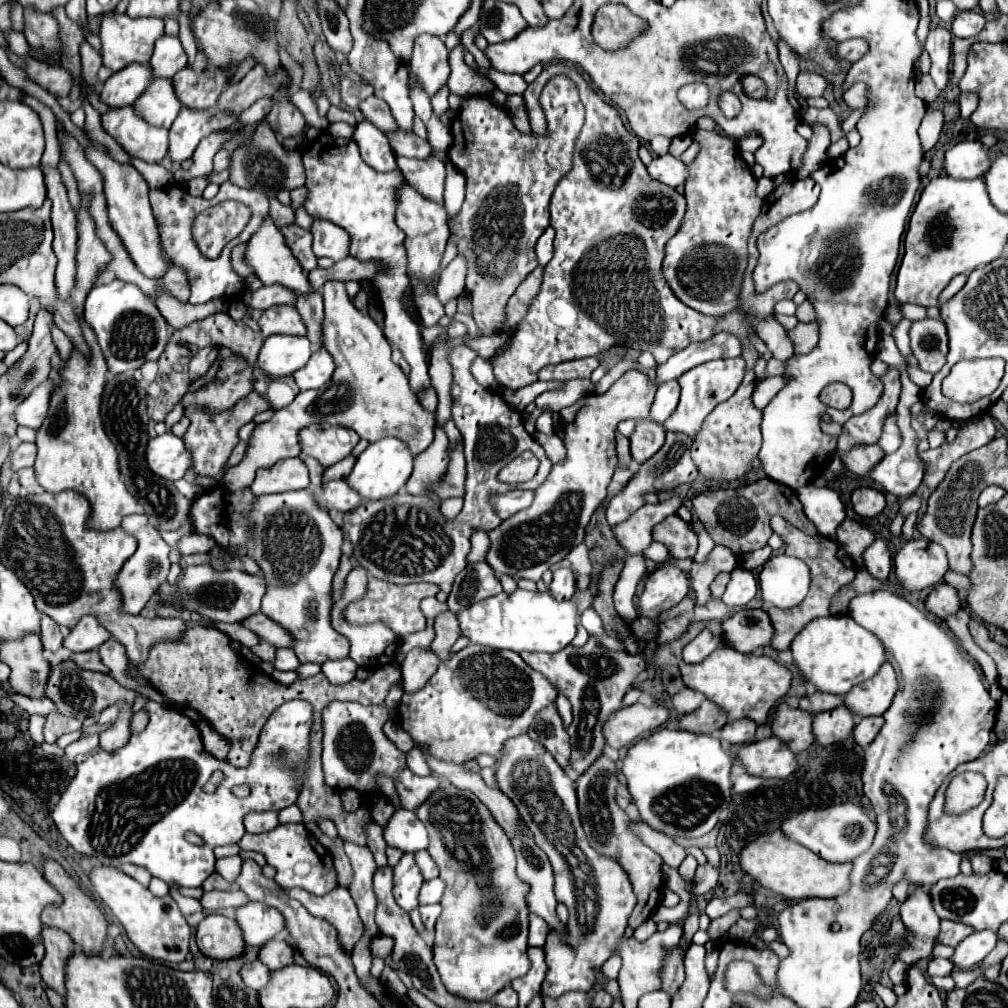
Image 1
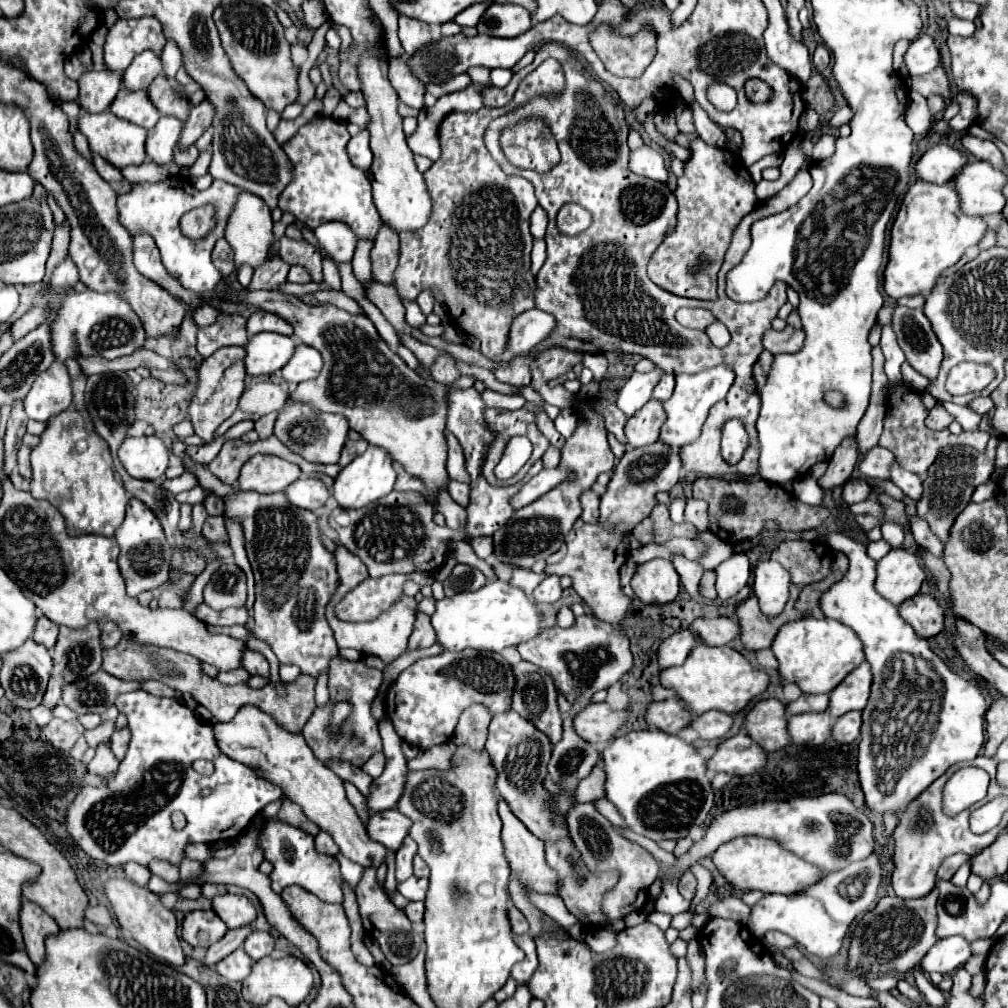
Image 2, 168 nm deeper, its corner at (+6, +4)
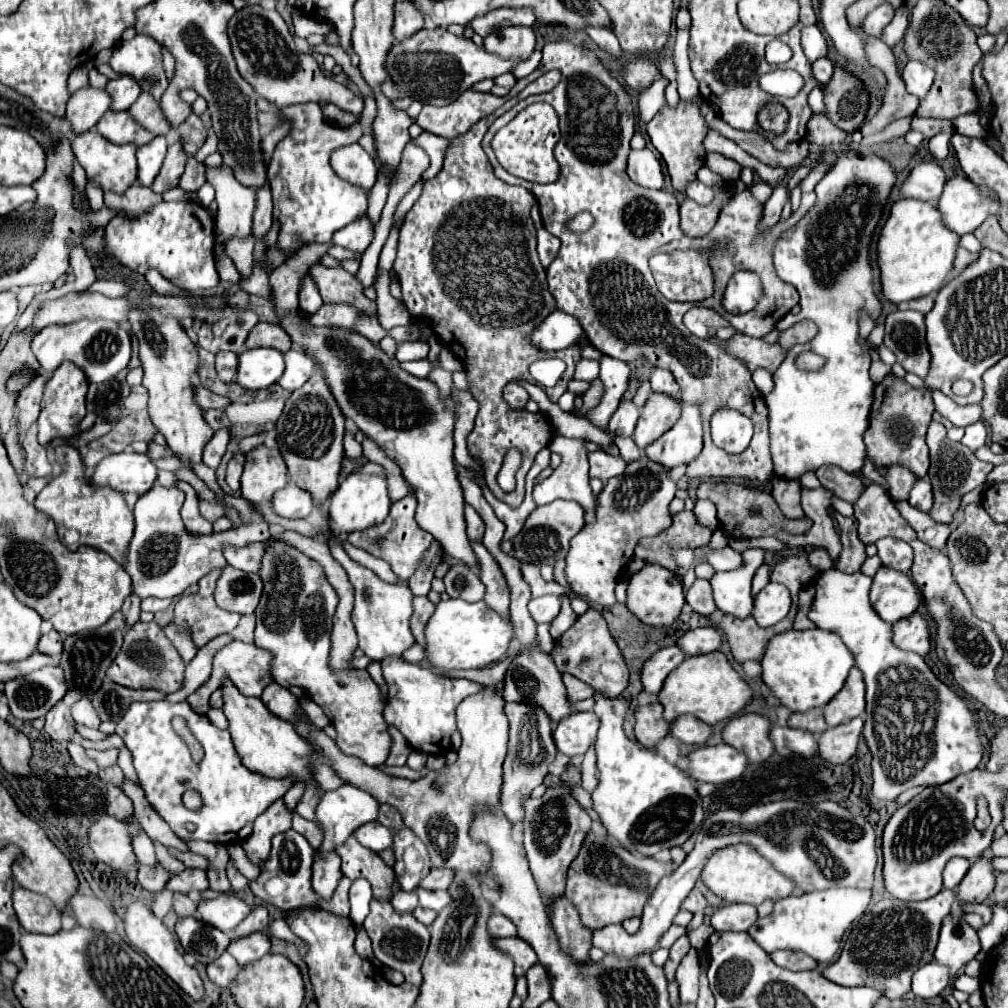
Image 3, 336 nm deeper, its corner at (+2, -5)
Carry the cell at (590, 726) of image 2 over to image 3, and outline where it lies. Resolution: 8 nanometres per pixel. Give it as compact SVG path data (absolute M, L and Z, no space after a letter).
M577 711L567 715L557 723L557 729L553 729L553 741L557 751L565 753L567 757L583 755L589 749L589 745L595 743L597 727L599 719L593 711Z

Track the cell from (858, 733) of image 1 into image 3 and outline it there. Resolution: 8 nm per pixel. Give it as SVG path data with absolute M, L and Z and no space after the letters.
M857 717L845 725L837 725L833 729L823 731L817 739L819 757L833 765L845 763L847 759L851 759L855 755L861 729L863 729L863 719Z

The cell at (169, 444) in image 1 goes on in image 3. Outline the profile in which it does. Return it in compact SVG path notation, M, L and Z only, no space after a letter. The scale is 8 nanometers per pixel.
M123 451L101 459L89 481L93 487L111 487L119 493L133 491L143 495L153 487L155 479L157 467L147 455Z

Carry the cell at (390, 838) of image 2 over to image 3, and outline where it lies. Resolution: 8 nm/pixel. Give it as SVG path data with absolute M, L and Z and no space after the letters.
M371 821L371 823L361 825L357 831L353 831L353 837L355 837L363 847L379 853L379 851L391 847L393 833L391 833L387 827L383 827L381 823Z

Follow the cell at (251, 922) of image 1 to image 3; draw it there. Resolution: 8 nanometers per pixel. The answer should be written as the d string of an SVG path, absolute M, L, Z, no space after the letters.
M219 895L217 899L197 903L197 917L225 933L233 931L249 911L251 907L235 895Z

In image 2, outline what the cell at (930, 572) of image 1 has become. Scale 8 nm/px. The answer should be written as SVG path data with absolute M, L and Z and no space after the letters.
M905 546L893 548L877 562L877 592L899 606L919 592L925 576L925 566L917 550Z

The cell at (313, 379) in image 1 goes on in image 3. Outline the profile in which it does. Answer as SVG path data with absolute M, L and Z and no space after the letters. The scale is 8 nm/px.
M289 349L283 357L285 357L285 373L279 379L279 385L287 391L295 391L313 375L315 363L303 351L297 349Z

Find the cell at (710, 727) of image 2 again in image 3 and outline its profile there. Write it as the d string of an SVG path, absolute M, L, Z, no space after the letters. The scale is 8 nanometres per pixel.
M681 715L671 723L669 735L677 737L683 743L703 745L705 739L711 735L711 727L707 723L701 723L701 719L693 715Z

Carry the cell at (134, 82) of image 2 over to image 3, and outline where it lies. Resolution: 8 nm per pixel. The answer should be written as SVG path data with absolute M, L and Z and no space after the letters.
M121 75L119 79L109 81L105 91L111 97L111 111L127 111L139 97L141 87L135 79L129 79L129 75Z

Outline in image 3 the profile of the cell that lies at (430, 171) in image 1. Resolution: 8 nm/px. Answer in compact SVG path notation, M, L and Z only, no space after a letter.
M423 131L417 139L413 139L413 143L417 147L421 147L429 155L429 159L431 159L431 165L423 173L423 179L433 179L441 171L441 167L443 167L443 159L445 159L447 149L451 147L451 141L445 139L445 137L439 137L439 135Z

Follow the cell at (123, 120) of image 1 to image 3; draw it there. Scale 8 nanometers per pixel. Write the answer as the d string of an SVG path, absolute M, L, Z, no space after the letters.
M87 131L83 135L77 135L71 141L71 147L79 165L85 169L87 179L97 183L103 191L115 191L121 195L137 181L137 161L135 161L137 145L115 145L109 143L105 137L97 135L97 131Z

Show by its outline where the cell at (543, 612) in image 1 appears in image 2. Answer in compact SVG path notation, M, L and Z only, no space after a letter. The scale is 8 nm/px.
M491 580L477 592L443 598L435 602L435 608L437 610L431 616L431 624L437 632L439 644L445 650L475 648L501 652L507 646L517 646L539 636L543 624L543 614L537 608L535 600L529 598L521 588L501 580Z

